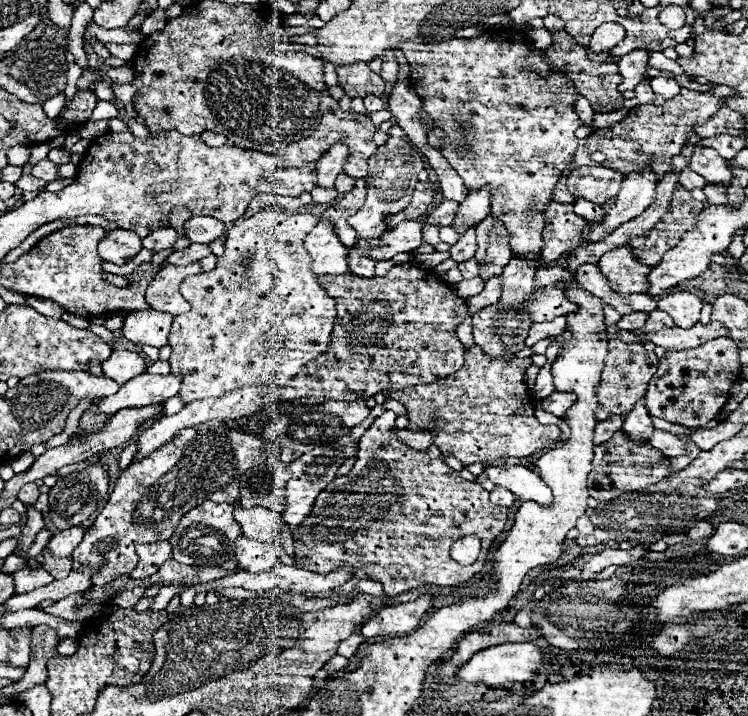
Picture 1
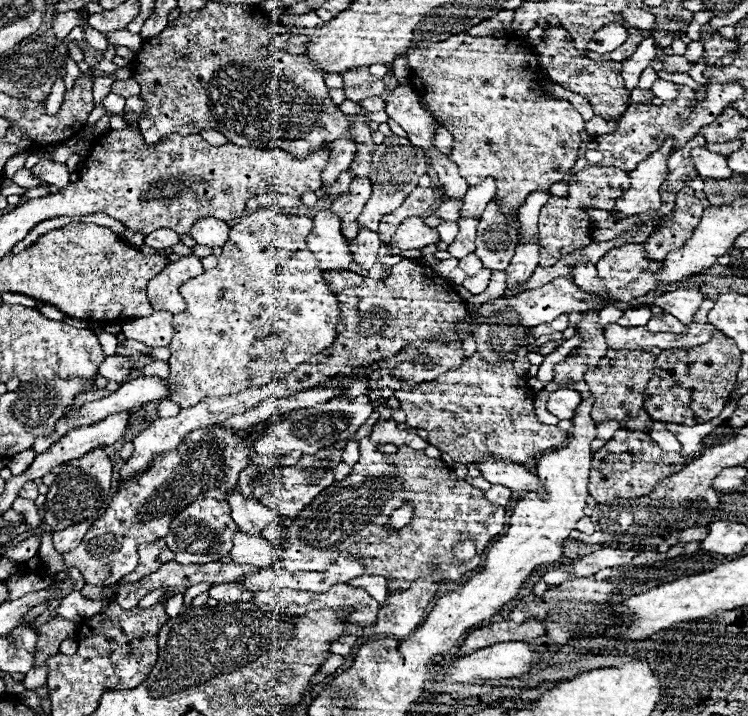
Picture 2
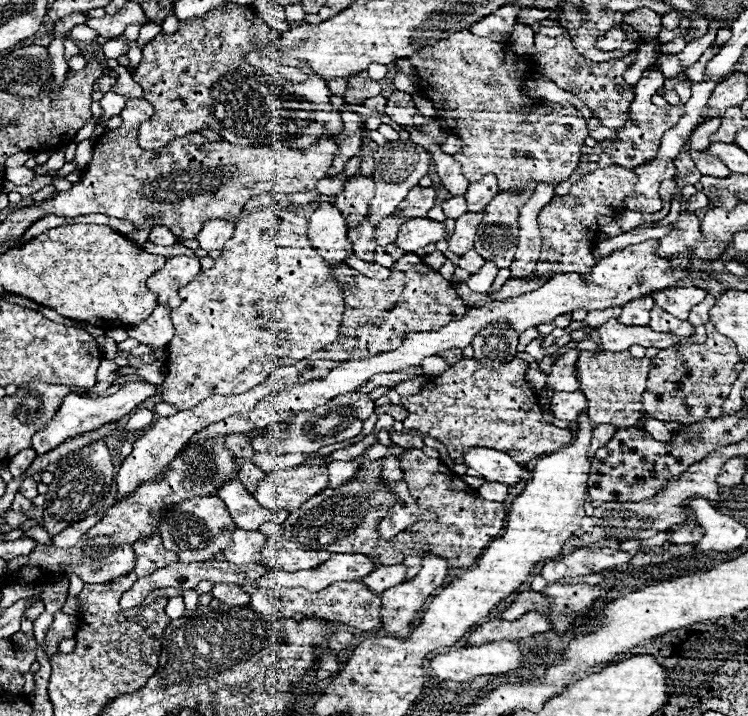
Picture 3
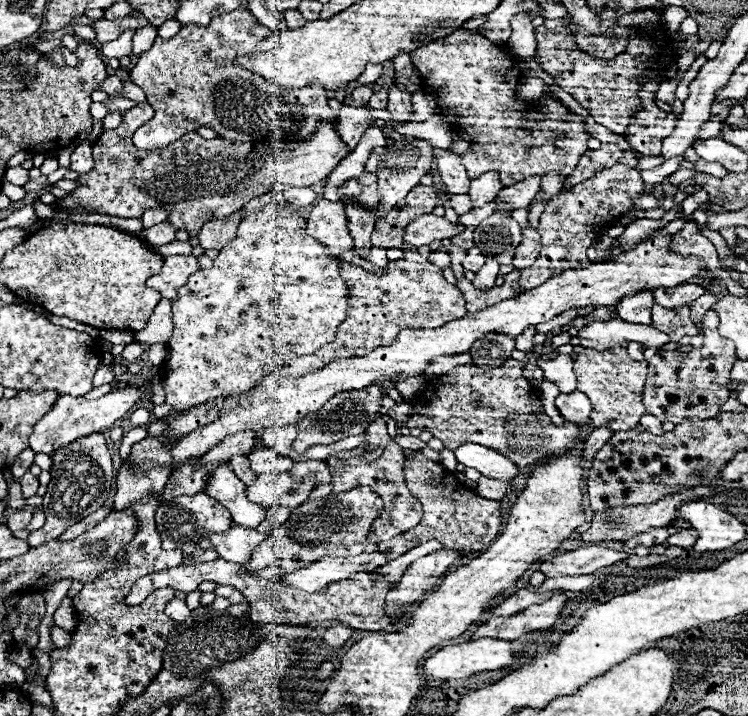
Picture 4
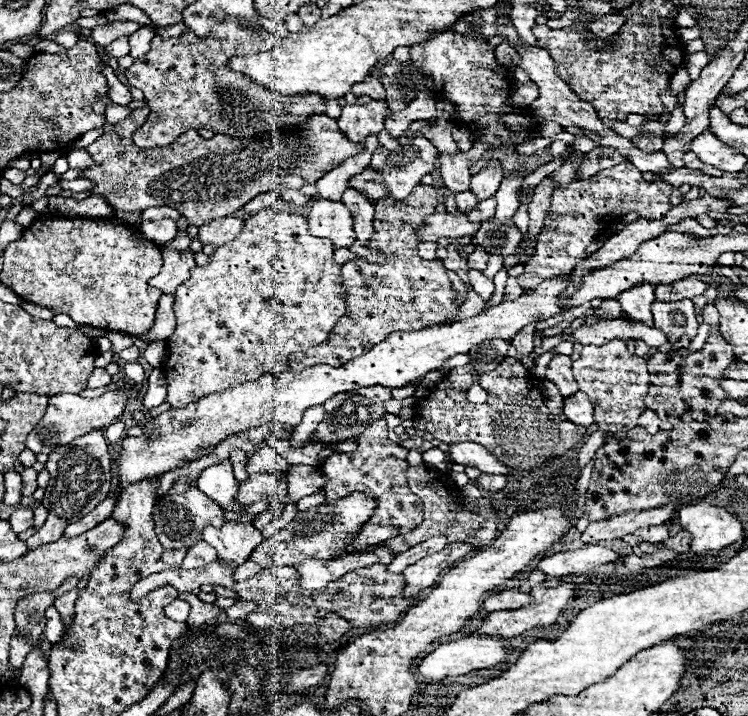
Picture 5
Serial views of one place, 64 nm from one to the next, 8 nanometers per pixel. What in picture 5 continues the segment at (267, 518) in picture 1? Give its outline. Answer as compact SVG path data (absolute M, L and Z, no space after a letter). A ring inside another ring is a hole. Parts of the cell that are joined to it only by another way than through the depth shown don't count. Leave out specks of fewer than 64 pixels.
M222 460L218 464L212 464L202 470L202 474L196 480L196 488L202 490L208 498L218 502L222 508L240 512L242 506L234 502L234 494L238 488L236 478L232 476L232 464L230 460Z

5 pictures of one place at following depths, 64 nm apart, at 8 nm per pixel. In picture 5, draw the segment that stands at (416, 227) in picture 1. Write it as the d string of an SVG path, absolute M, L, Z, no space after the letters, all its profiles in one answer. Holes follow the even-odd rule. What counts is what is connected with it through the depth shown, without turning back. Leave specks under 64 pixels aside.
M466 212L454 214L430 214L424 220L424 226L418 228L422 242L436 242L440 238L474 238L480 222L470 222Z

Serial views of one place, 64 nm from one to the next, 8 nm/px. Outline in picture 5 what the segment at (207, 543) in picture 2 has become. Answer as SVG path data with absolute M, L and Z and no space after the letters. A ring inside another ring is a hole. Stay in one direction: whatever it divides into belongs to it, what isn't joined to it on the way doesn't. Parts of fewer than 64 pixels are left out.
M188 488L182 494L170 494L158 498L154 504L152 520L158 540L162 542L164 548L192 548L200 540L202 530L206 526L222 526L224 522L222 512L224 510L216 502L212 502L206 494L202 494L198 488Z

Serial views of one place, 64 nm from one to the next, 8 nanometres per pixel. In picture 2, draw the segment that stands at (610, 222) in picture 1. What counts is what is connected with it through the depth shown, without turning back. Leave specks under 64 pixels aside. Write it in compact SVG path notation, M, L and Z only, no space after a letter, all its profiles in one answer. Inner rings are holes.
M668 138L660 150L650 154L630 172L630 188L622 198L616 200L614 210L610 210L616 222L632 214L642 214L646 210L660 210L662 202L658 190L660 184L668 178L668 158L674 152L674 142L674 138Z

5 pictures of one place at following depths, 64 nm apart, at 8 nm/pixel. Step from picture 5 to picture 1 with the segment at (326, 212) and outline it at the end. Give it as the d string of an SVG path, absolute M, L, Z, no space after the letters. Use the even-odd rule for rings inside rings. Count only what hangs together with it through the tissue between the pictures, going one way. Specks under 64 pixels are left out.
M320 218L314 230L306 236L304 244L312 256L312 270L316 276L348 272L348 248L342 246L328 218Z

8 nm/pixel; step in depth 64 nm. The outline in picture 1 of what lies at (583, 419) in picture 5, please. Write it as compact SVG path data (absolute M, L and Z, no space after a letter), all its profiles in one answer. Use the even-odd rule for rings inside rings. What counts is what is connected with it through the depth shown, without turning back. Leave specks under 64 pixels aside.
M552 392L548 398L542 400L542 408L544 408L546 412L562 418L562 416L566 414L566 410L568 410L570 406L574 406L574 402L576 402L576 398L574 398L574 394L570 394L570 392Z

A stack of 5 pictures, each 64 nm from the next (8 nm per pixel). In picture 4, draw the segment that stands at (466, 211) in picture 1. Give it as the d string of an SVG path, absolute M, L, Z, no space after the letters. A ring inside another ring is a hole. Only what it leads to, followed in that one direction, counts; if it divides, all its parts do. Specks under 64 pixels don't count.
M486 172L480 178L472 178L468 194L470 194L472 206L478 208L478 206L484 206L486 202L492 202L500 190L502 190L500 174L498 172Z

